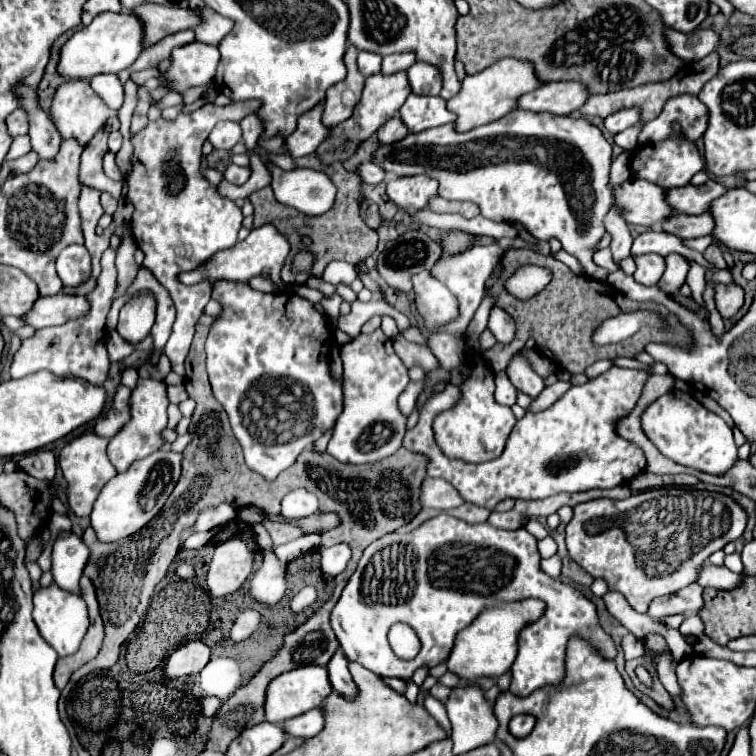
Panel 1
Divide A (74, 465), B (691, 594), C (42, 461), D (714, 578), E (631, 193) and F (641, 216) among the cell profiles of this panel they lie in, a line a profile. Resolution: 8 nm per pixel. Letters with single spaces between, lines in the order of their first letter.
A
B
C
D
E F

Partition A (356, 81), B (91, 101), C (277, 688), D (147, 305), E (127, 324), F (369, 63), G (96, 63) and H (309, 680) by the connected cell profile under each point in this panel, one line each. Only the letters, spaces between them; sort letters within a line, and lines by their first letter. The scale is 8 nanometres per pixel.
A
B
C H
D E
F
G

